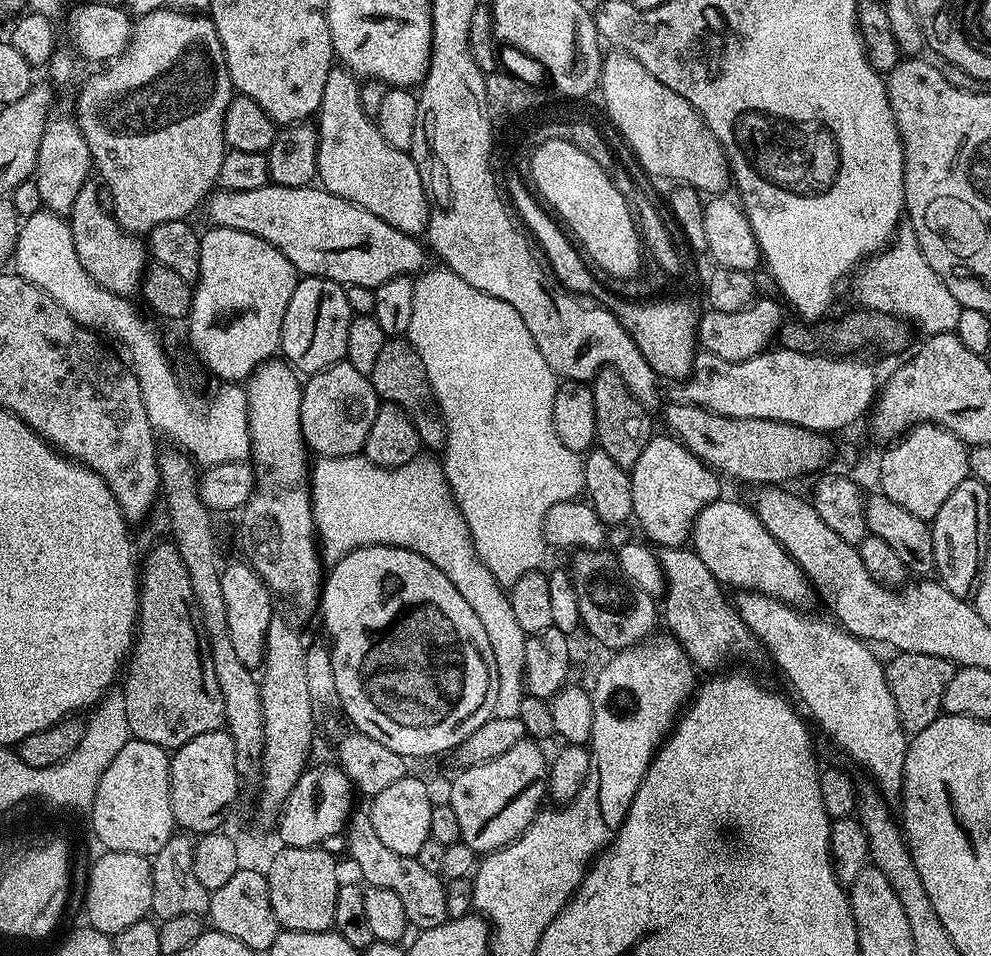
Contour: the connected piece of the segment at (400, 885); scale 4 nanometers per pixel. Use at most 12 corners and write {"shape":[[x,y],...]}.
{"shape":[[367,811],[346,824],[365,885],[394,890],[409,924],[446,923],[446,884],[414,856],[394,854]]}

